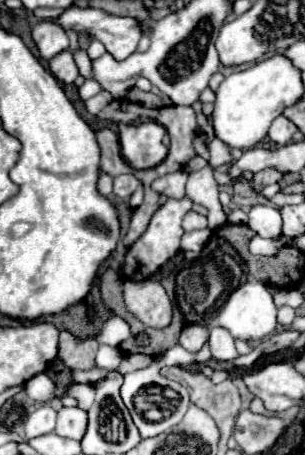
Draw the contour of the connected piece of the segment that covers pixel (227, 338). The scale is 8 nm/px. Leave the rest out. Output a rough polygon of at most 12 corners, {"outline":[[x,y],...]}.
{"outline":[[210,328],[210,352],[218,362],[238,358],[228,330]]}

